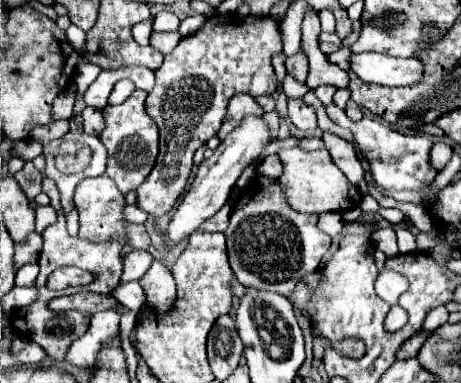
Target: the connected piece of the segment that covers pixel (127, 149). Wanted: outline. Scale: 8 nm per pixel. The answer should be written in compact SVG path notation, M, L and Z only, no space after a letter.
M133 91L129 99L125 99L121 105L105 107L105 129L99 133L101 143L107 147L109 161L105 175L115 181L119 191L127 195L129 191L135 191L145 177L151 173L155 159L157 159L157 145L159 145L159 131L153 123L153 119L145 113L145 91Z

